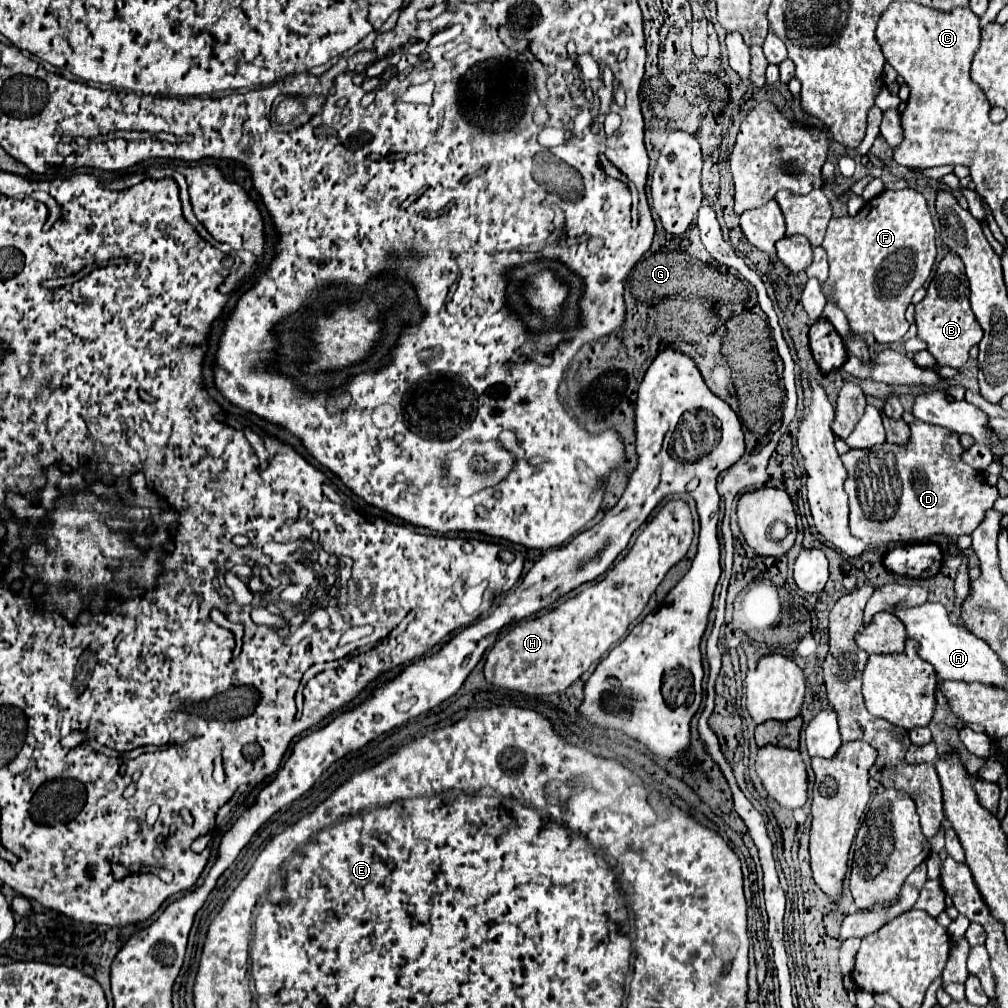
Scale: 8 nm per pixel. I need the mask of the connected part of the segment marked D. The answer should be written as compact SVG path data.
M918 419L909 424L909 427L910 438L906 446L886 444L886 450L850 450L842 456L848 472L844 488L850 496L850 528L852 534L870 548L918 544L930 540L936 534L944 534L948 538L972 534L972 530L976 530L978 524L984 520L984 514L998 500L998 490L994 486L988 486L984 476L962 460L964 448L956 432Z

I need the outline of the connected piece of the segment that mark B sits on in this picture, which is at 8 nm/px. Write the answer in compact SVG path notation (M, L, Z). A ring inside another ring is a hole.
M948 252L938 264L930 286L926 288L926 298L920 304L916 304L918 338L928 344L928 352L936 358L940 366L944 364L952 368L964 366L970 348L982 340L982 330L972 314L968 296L970 290L968 278L964 274L964 262L954 252Z

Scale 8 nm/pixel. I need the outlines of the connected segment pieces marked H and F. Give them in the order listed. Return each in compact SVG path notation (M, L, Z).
M684 500L666 502L660 508L660 512L652 518L652 522L640 532L628 556L622 562L618 562L612 568L612 572L606 572L600 582L592 584L578 596L568 598L558 608L542 614L540 618L528 618L524 622L518 622L510 632L506 632L486 656L486 664L484 664L486 680L496 684L498 688L518 690L532 696L544 696L544 694L566 690L574 680L578 680L590 668L590 664L600 660L626 634L628 626L640 616L652 592L662 582L664 574L686 556L692 543L692 536L694 530L692 530L692 514L688 504Z
M912 188L904 190L886 190L864 204L864 208L856 216L844 216L844 218L832 218L822 242L822 248L828 254L830 264L830 278L822 286L826 294L830 294L842 312L846 314L850 328L858 334L872 332L875 340L881 344L891 344L903 340L910 324L904 318L906 308L912 302L912 294L922 288L926 282L932 264L936 260L936 244L934 244L934 222L930 216L930 210L926 206L926 200L920 192Z

